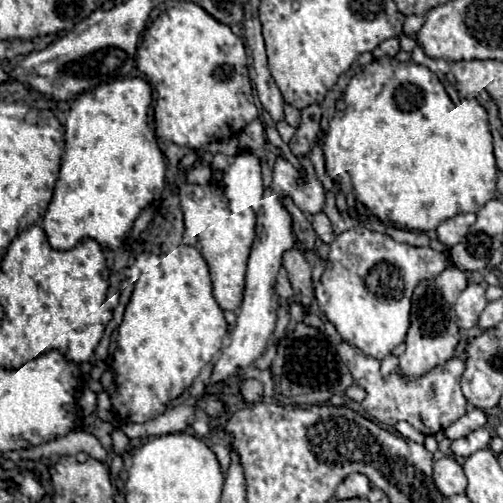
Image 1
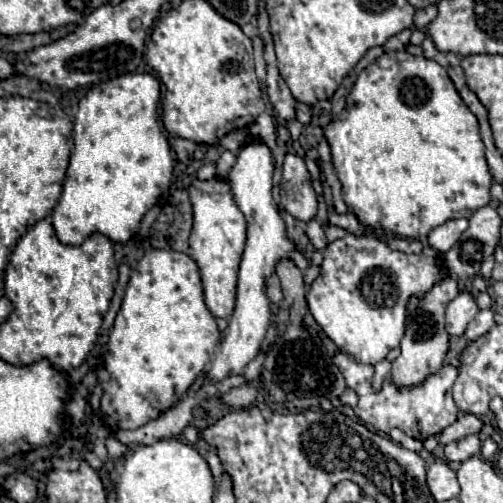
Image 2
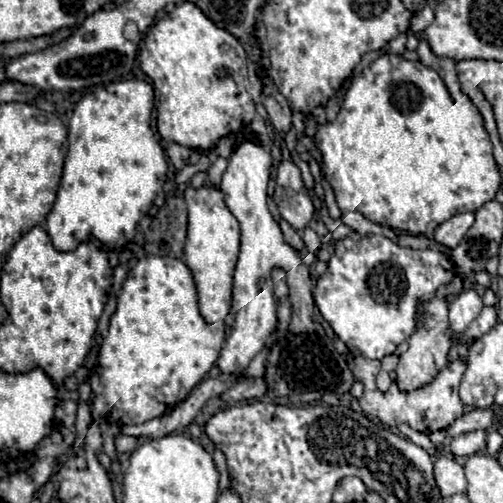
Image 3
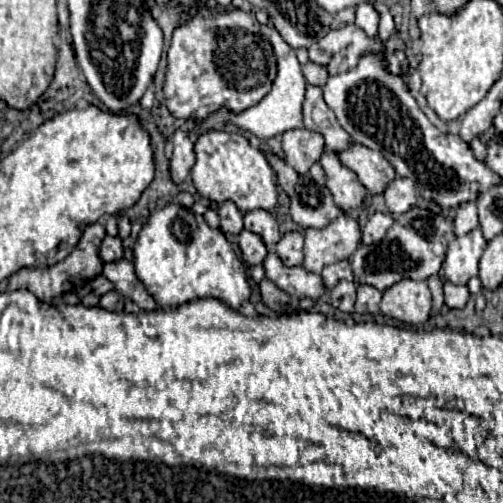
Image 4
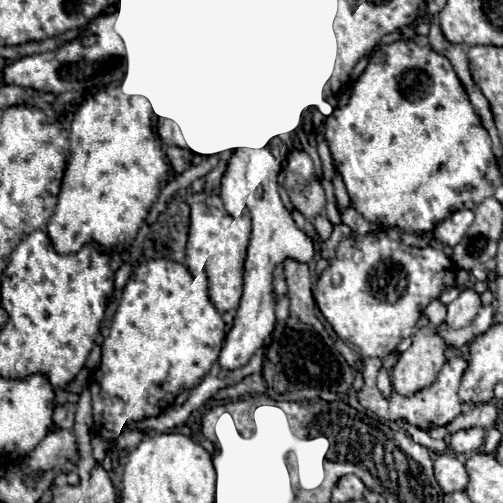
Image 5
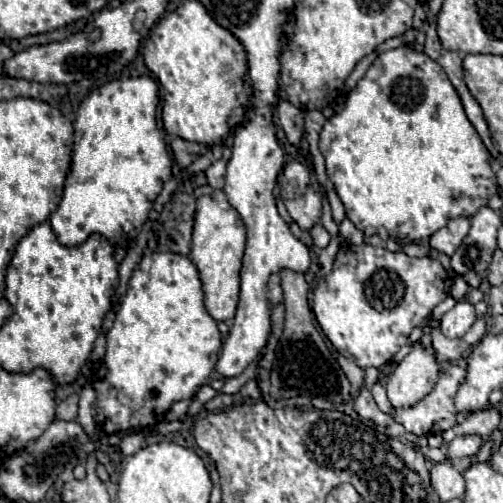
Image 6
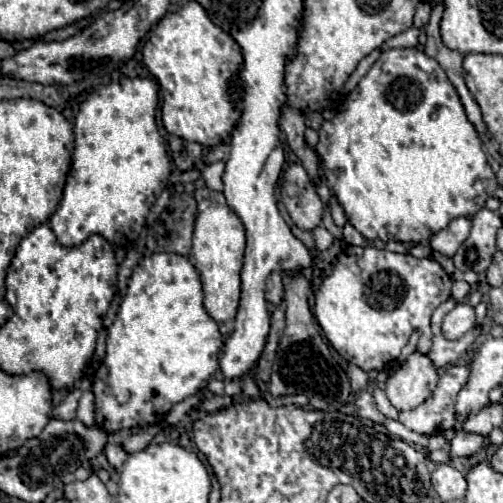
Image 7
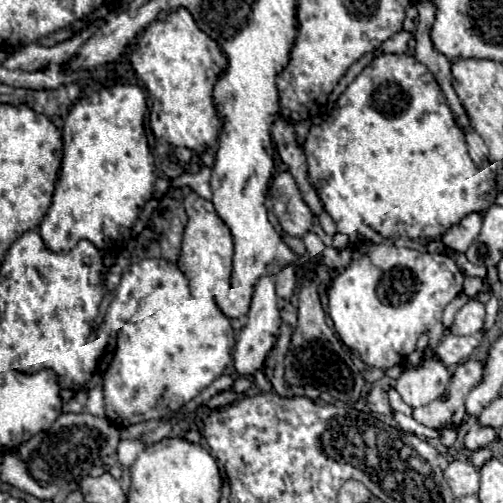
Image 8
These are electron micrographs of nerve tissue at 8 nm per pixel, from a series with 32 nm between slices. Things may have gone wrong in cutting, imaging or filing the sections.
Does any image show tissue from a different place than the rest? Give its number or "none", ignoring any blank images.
4

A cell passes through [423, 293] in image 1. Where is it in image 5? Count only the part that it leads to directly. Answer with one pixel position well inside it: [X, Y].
[418, 366]

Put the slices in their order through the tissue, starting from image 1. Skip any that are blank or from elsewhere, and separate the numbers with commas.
1, 2, 3, 5, 6, 7, 8

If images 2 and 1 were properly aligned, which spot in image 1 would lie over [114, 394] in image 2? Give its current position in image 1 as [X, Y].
[123, 388]

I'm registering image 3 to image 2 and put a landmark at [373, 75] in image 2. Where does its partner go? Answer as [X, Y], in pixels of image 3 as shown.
[367, 80]

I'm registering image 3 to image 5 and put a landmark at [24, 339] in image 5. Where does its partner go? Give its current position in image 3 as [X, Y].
[23, 336]

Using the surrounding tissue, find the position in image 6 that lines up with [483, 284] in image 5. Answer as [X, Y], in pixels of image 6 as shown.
[478, 292]

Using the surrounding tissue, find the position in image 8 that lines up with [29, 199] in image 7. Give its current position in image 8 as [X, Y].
[18, 204]

